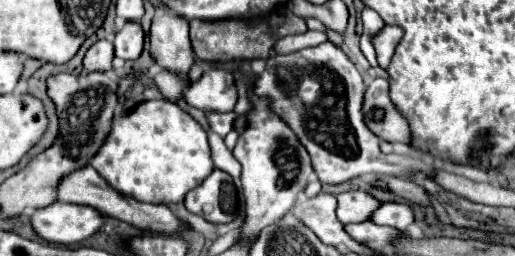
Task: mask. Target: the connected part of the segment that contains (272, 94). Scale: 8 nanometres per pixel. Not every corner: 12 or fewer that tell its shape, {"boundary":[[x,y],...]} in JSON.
{"boundary":[[330,40],[268,58],[254,92],[320,182],[430,176],[380,152],[362,76]]}

